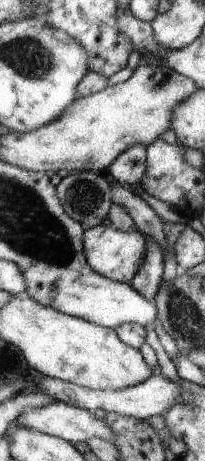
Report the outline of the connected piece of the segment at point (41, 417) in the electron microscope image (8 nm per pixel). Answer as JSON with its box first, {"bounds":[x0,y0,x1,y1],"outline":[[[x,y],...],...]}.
{"bounds":[16,402,115,445],"outline":[[[51,402],[43,408],[28,408],[16,418],[16,422],[24,427],[56,436],[74,445],[77,442],[87,442],[91,438],[99,438],[115,445],[115,432],[104,419],[96,418],[91,411],[71,406],[64,402]]]}

